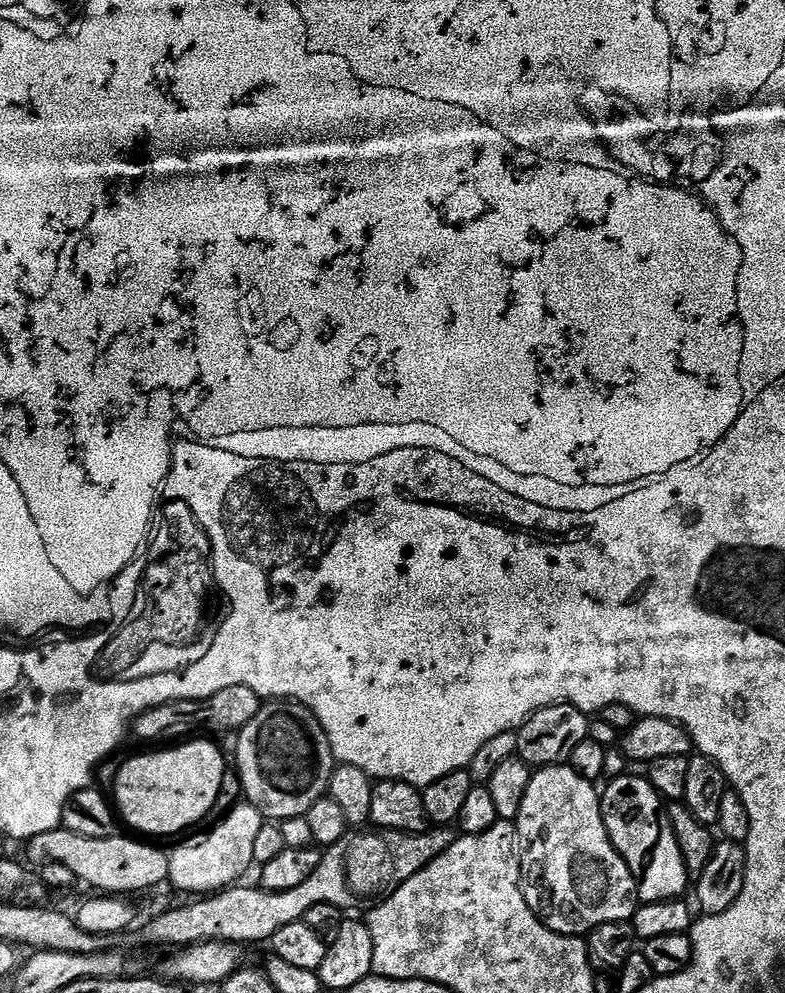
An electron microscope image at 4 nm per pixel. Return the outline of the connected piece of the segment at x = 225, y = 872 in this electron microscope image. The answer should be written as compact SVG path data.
M241 802L217 828L212 828L201 836L189 835L184 838L189 840L181 839L181 844L176 849L171 849L168 857L170 884L182 892L192 892L188 894L211 894L235 885L239 881L236 879L248 867L253 867L254 842L264 823L264 817L254 805Z

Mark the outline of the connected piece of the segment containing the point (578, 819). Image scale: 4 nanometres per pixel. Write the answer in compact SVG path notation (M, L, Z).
M549 766L533 771L526 798L522 802L522 813L530 814L537 808L537 818L548 820L548 837L544 840L544 884L552 899L552 909L546 915L546 923L550 930L563 936L584 938L603 924L631 921L632 915L641 905L634 874L610 842L610 834L600 809L601 793L596 787L593 781L583 777L571 766Z

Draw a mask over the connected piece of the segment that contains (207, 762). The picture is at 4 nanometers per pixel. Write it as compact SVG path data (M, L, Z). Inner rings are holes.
M192 740L189 744L180 744L165 752L130 757L116 776L114 804L119 819L145 832L140 833L145 837L179 837L192 830L187 828L194 827L215 806L223 788L224 756L219 746L208 740Z

